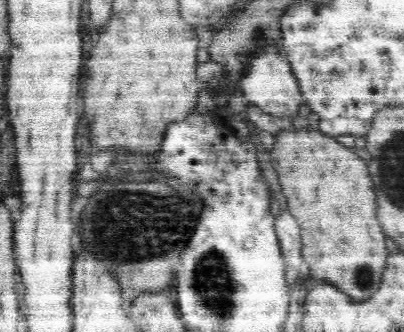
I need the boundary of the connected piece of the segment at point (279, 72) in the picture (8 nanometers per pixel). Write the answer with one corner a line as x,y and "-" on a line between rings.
269,50
257,56
253,60
252,71
241,83
241,90
250,105
277,119
297,118
303,106
304,98
283,52

